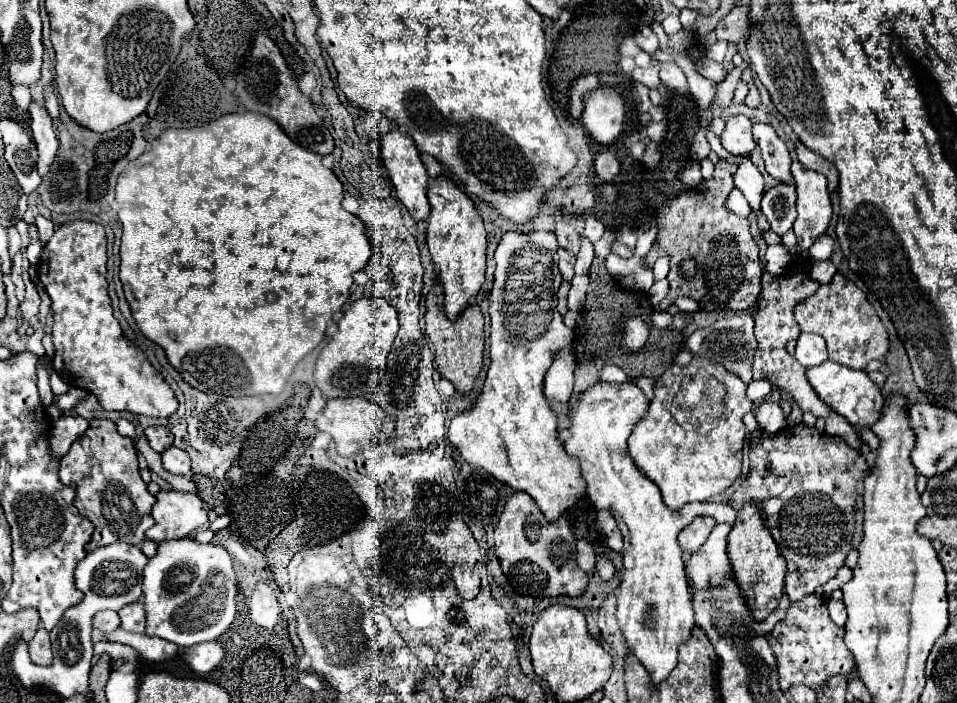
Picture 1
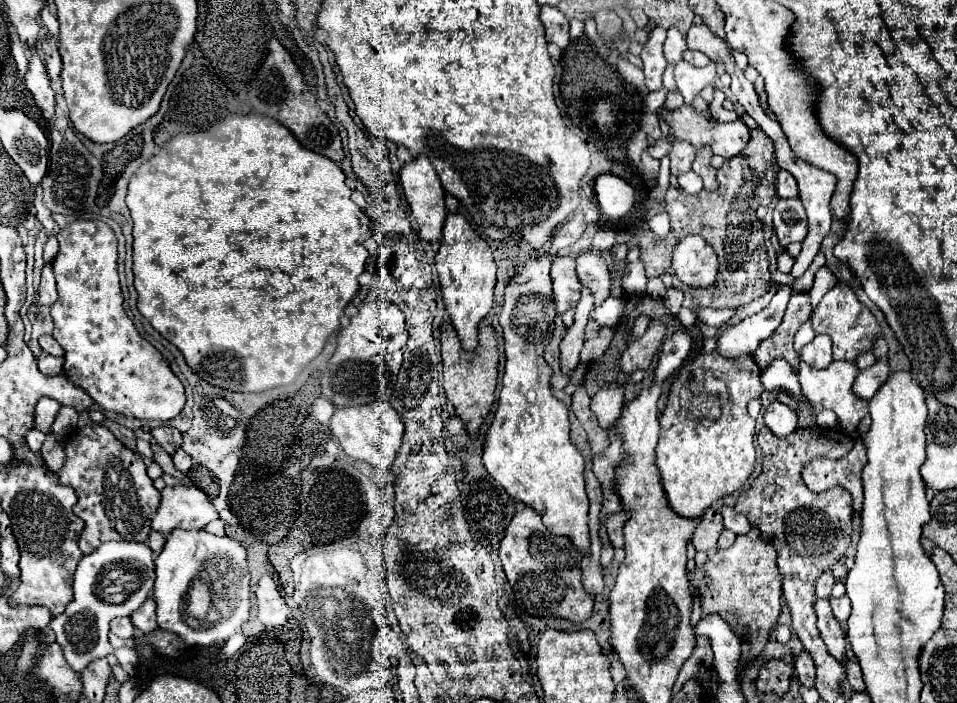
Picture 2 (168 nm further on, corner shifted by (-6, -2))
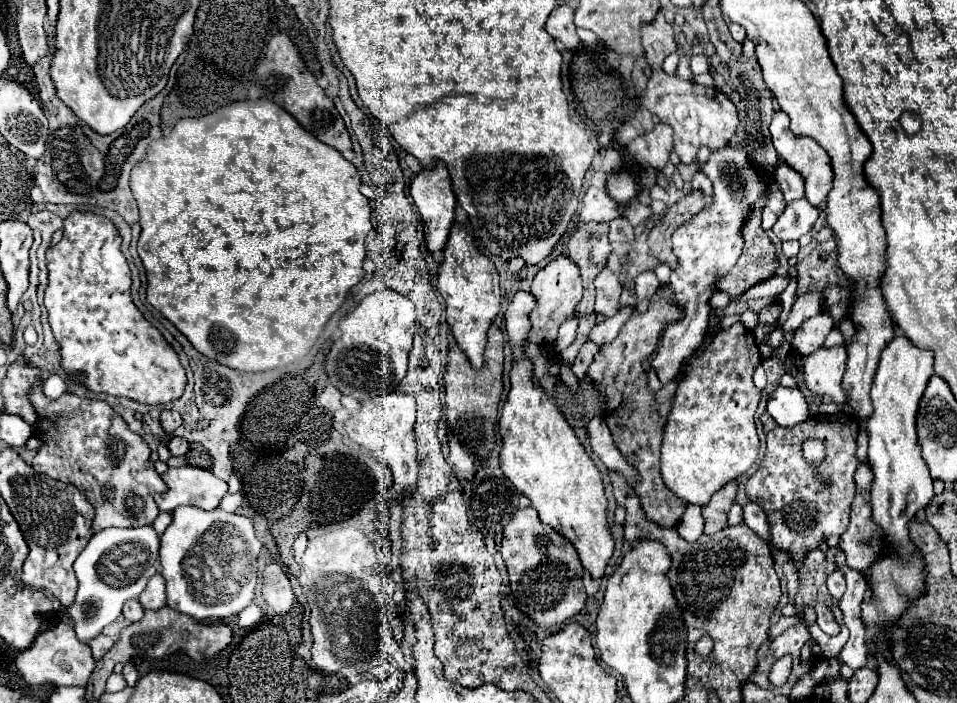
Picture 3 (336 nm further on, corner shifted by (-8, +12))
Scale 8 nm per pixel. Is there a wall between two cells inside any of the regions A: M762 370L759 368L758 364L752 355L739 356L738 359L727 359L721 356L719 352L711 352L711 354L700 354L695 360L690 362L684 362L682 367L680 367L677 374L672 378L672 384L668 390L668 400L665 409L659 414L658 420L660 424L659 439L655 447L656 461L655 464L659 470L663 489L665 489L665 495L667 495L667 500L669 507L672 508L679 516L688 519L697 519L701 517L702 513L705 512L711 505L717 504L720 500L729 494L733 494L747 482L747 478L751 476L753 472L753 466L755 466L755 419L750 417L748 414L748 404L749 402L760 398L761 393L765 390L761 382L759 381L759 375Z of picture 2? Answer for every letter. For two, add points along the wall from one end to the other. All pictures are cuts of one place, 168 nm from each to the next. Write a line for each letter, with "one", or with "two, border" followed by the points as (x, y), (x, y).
A: one

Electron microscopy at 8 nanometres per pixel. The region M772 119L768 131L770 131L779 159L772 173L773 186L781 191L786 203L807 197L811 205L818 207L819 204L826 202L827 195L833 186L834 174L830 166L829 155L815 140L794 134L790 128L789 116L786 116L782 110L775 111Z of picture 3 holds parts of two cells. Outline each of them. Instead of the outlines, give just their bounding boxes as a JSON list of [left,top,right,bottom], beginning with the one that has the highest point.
[[770,110,833,207],[772,162,806,203]]

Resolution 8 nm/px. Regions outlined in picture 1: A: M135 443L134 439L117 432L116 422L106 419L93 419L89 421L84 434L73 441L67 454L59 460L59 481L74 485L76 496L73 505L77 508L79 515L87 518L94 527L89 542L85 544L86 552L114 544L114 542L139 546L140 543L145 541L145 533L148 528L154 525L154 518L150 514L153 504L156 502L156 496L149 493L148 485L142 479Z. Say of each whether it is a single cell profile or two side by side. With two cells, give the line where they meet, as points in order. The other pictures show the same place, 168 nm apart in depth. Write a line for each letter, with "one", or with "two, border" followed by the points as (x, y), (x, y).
A: one

